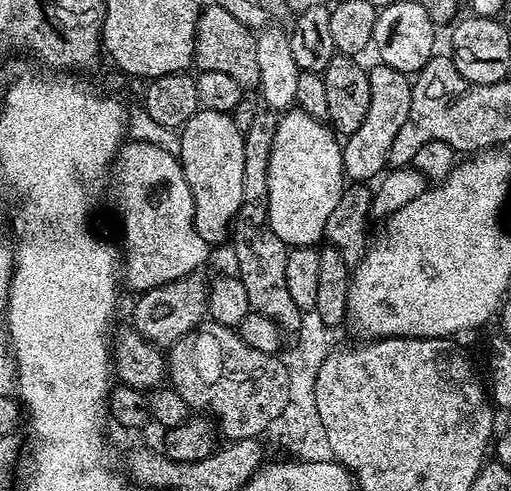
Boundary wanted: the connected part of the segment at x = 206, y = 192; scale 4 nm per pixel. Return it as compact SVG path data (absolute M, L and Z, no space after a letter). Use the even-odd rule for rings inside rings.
M200 107L199 111L185 122L179 132L181 140L181 154L178 157L179 164L183 167L185 181L192 191L193 206L195 207L195 222L197 232L205 240L208 246L228 243L233 232L235 217L239 215L241 206L241 182L245 178L245 146L243 145L243 133L234 126L234 118L226 112L209 110Z

